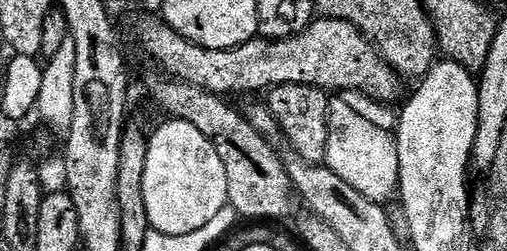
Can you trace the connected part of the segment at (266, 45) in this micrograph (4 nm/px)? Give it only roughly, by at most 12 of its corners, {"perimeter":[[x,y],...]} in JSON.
{"perimeter":[[358,28],[204,48],[141,32],[164,75],[222,98],[310,84],[393,100],[402,77]]}

